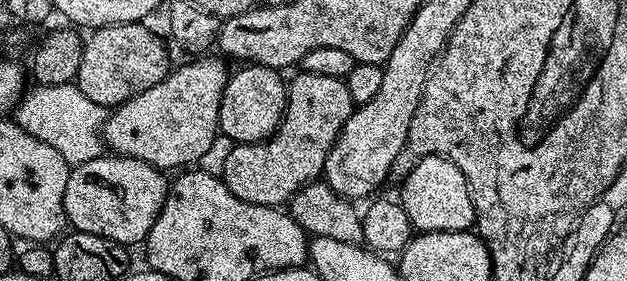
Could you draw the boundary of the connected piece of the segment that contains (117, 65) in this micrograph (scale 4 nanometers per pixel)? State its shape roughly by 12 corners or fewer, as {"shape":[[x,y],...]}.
{"shape":[[143,22],[100,26],[83,44],[81,92],[108,108],[167,77]]}

